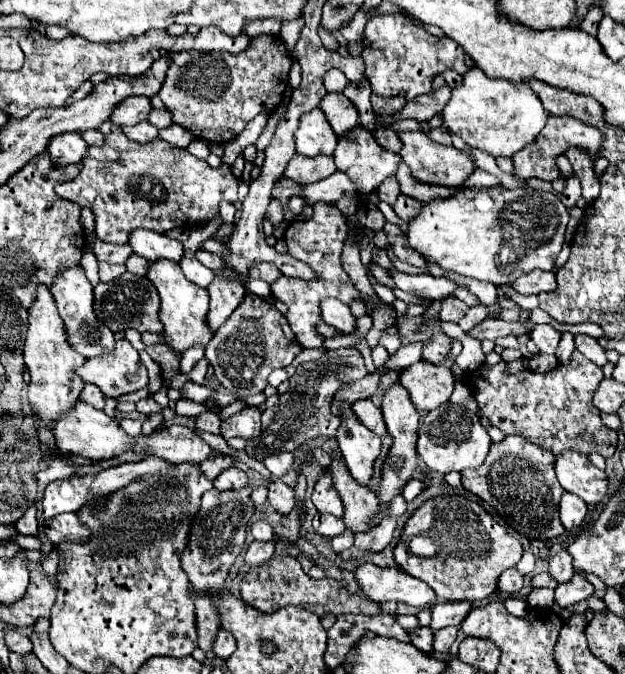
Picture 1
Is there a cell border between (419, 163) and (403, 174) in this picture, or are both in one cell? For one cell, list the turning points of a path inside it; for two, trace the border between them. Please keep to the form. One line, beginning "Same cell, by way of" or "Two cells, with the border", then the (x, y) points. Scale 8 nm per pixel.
Two cells, with the border (406, 164), (407, 167), (410, 167), (411, 175), (414, 176), (416, 180), (428, 184), (437, 184), (441, 187), (449, 188), (452, 191)

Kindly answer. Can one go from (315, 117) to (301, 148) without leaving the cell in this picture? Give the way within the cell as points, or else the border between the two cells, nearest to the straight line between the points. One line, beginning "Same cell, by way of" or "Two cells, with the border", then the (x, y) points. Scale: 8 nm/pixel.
Same cell, by way of (301, 143)

